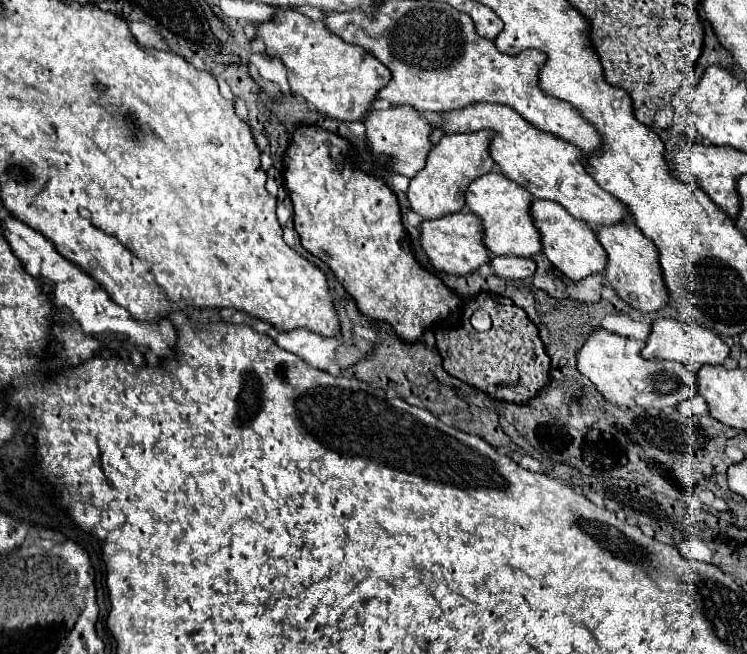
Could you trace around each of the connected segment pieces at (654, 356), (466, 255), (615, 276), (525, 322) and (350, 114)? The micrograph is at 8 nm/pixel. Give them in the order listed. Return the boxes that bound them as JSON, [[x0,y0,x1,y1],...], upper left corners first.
[[642,318,728,370],[420,212,490,274],[594,218,668,312],[436,292,550,404],[254,8,392,122]]

